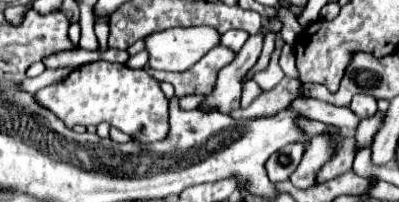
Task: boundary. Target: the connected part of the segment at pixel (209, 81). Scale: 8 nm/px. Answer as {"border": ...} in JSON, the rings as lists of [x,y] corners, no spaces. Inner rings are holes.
{"border":[[[220,45],[210,49],[198,63],[194,63],[190,69],[180,71],[180,73],[168,73],[168,71],[154,71],[150,67],[144,67],[144,71],[158,79],[174,85],[176,97],[186,97],[186,95],[204,95],[210,93],[214,85],[214,77],[222,65],[228,65],[236,53],[230,53],[230,49],[222,49]]]}

